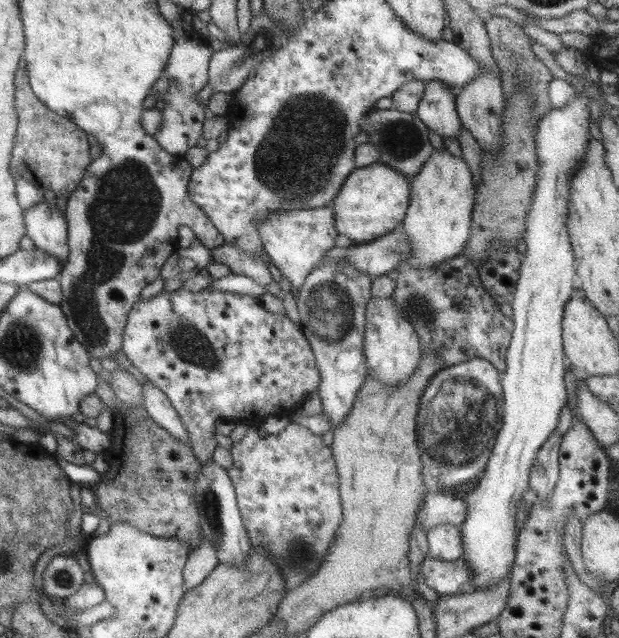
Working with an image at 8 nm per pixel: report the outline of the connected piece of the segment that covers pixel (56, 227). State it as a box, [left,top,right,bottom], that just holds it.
[24,200,70,267]

